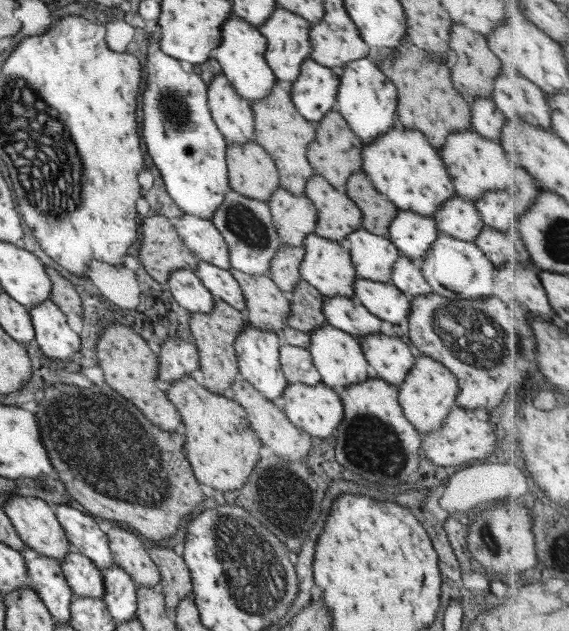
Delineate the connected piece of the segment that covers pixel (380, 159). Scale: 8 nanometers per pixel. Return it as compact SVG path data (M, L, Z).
M392 128L360 150L361 170L372 181L372 186L399 210L432 217L442 202L455 196L452 181L438 158L436 150L416 130Z

